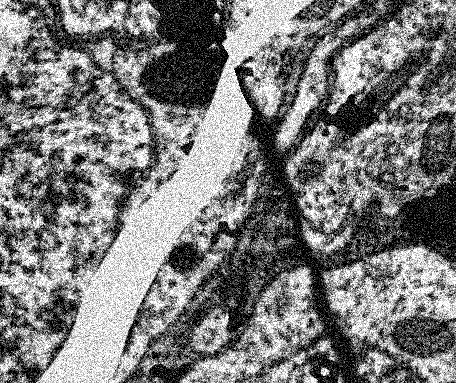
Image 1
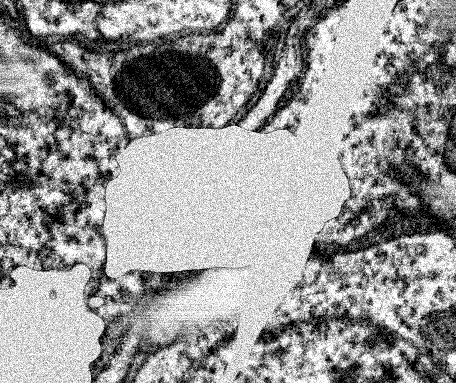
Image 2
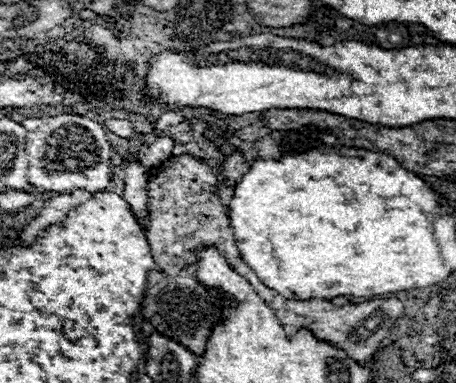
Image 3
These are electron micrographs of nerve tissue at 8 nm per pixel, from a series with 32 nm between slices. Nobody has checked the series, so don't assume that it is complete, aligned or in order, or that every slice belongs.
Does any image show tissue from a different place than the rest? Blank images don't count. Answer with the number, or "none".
3

